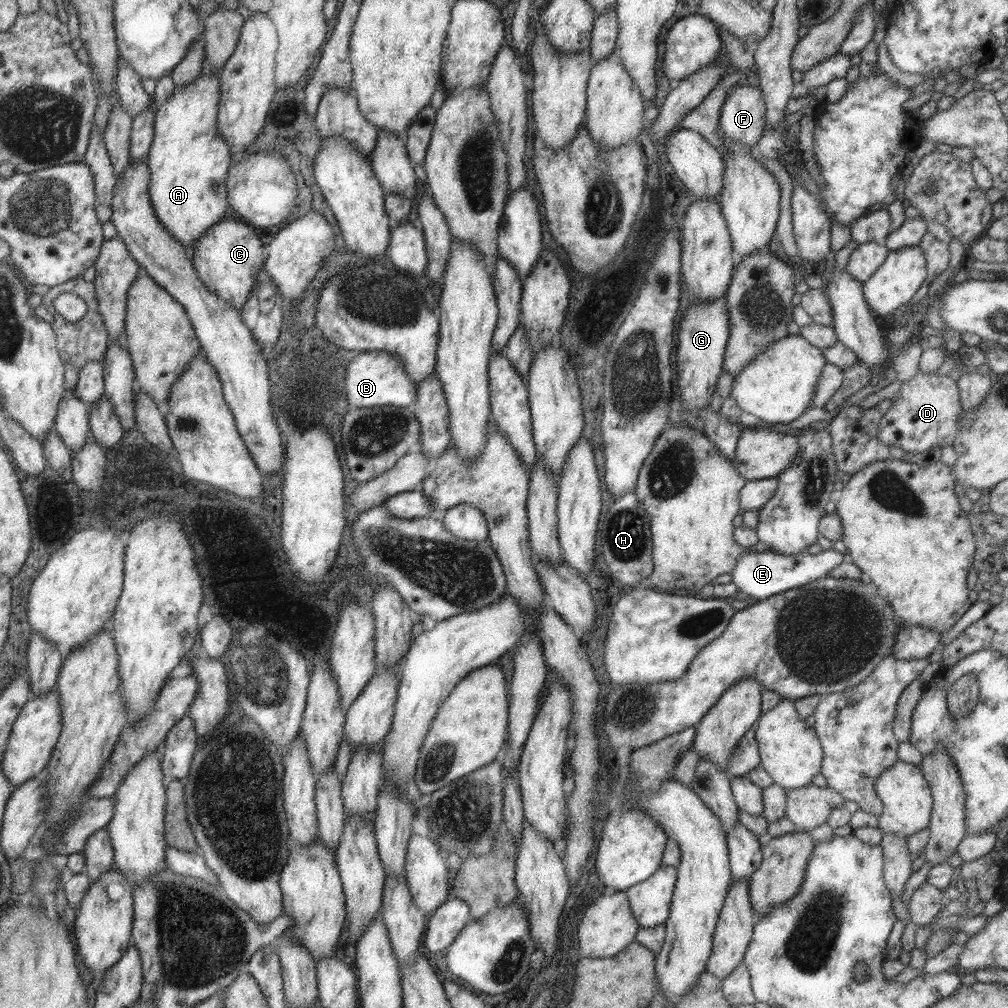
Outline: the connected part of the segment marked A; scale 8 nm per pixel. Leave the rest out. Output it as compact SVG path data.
M203 73L198 80L188 86L176 88L174 94L156 106L154 139L148 155L151 172L150 202L156 212L156 218L176 240L179 240L191 254L199 236L210 225L220 222L231 214L227 200L227 174L231 167L234 149L226 144L218 132L218 107L220 107L220 73Z

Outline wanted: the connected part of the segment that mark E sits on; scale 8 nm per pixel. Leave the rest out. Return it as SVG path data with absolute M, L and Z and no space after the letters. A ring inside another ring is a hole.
M824 549L820 554L792 554L792 556L782 556L782 554L774 554L774 552L744 552L738 558L738 564L732 572L732 583L738 587L738 590L745 592L748 596L754 598L768 598L786 590L794 588L802 588L804 584L818 580L818 578L826 578L830 570L838 564L842 564L848 558L835 549Z

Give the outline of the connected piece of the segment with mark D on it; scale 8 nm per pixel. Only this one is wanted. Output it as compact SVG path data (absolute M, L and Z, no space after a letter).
M920 369L913 379L904 381L895 402L882 417L878 438L906 452L921 453L941 444L951 445L957 437L957 420L962 410L960 395L962 387L948 376L938 376L937 371L923 373Z

